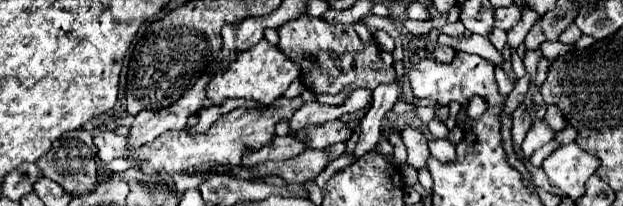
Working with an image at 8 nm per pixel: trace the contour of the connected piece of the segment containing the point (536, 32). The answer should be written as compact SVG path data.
M536 21L530 33L526 35L526 49L538 49L542 43L544 43L544 33L540 29L540 21Z

